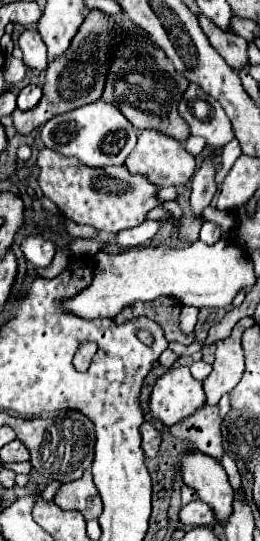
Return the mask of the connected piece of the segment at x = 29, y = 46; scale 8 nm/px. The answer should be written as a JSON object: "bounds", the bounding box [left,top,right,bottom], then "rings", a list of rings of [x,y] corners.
{"bounds":[19,29,47,69],"rings":[[[25,29],[19,35],[19,47],[23,51],[23,61],[27,67],[45,69],[47,67],[47,47],[43,45],[39,33],[35,29]]]}

